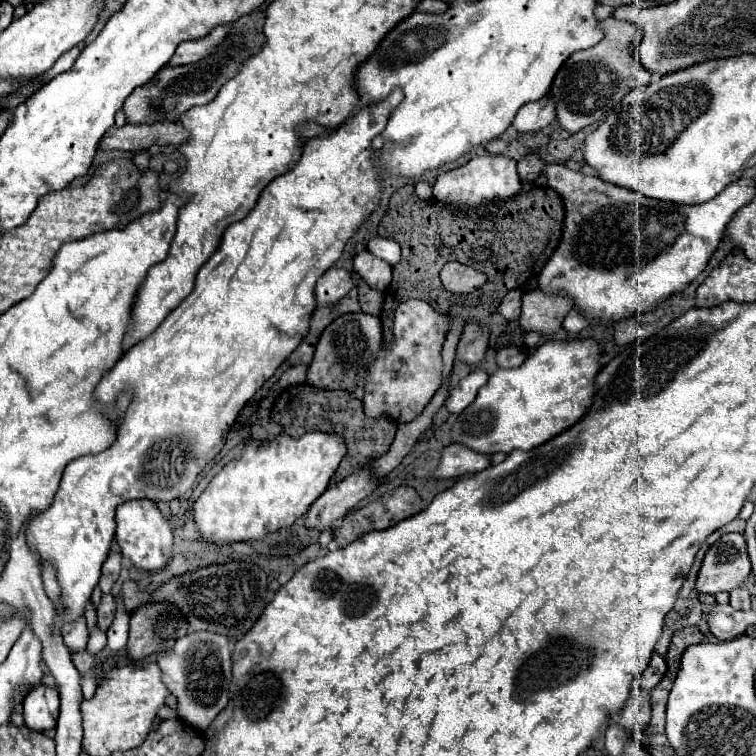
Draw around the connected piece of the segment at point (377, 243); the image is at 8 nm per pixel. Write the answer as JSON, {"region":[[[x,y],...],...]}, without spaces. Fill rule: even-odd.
{"region":[[[373,237],[369,243],[367,243],[367,249],[371,253],[375,253],[377,257],[381,257],[383,261],[389,261],[391,265],[395,265],[401,257],[401,247],[395,239],[389,239],[389,237]]]}

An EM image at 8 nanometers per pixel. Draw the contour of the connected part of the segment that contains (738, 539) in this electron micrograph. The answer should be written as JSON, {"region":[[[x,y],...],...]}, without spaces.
{"region":[[[727,533],[709,547],[695,581],[695,589],[709,595],[731,591],[743,585],[749,573],[751,563],[743,535]]]}

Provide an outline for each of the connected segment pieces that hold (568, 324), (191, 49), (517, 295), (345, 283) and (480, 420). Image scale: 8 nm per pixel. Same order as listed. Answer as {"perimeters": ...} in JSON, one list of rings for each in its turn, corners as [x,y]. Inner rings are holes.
{"perimeters":[[[[571,309],[569,315],[567,315],[565,321],[563,321],[563,327],[565,327],[569,333],[579,333],[579,331],[585,329],[589,323],[591,323],[591,321],[587,321],[581,313],[575,313],[575,309]]],[[[217,27],[213,29],[213,33],[209,33],[209,37],[199,39],[199,41],[185,41],[183,45],[179,45],[179,49],[175,51],[175,55],[171,57],[171,61],[167,65],[187,65],[187,63],[195,63],[203,57],[207,57],[215,45],[219,45],[219,41],[227,35],[227,27]]],[[[511,289],[511,291],[503,297],[503,301],[501,301],[501,305],[499,305],[499,313],[501,313],[507,321],[519,319],[519,315],[521,315],[521,297],[523,297],[523,291],[521,291],[521,289]]],[[[331,267],[329,271],[325,271],[325,275],[317,281],[315,287],[315,297],[317,297],[317,305],[319,303],[337,303],[341,297],[345,297],[351,289],[355,287],[355,281],[351,277],[351,273],[347,269],[339,269],[339,267]]],[[[569,339],[569,341],[547,341],[533,355],[529,355],[519,367],[497,369],[489,381],[479,389],[477,399],[457,417],[457,423],[451,429],[451,439],[463,443],[479,453],[511,453],[515,449],[529,451],[545,441],[557,437],[575,425],[593,405],[595,397],[595,377],[601,371],[601,353],[603,347],[595,339]]]]}

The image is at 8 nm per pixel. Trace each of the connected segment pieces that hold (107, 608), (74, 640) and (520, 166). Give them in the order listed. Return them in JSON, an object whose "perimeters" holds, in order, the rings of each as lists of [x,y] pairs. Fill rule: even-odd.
{"perimeters":[[[[103,593],[101,603],[97,607],[97,617],[99,617],[99,621],[97,621],[99,629],[107,631],[111,627],[111,623],[113,623],[113,617],[115,617],[115,601],[113,601],[111,593]]],[[[79,617],[77,621],[71,621],[71,623],[63,623],[61,635],[63,635],[69,651],[73,651],[73,653],[83,651],[87,647],[87,637],[89,637],[85,617]]],[[[527,153],[523,159],[517,161],[517,173],[523,181],[533,181],[539,173],[543,173],[545,165],[545,159],[541,159],[537,153]]]]}

